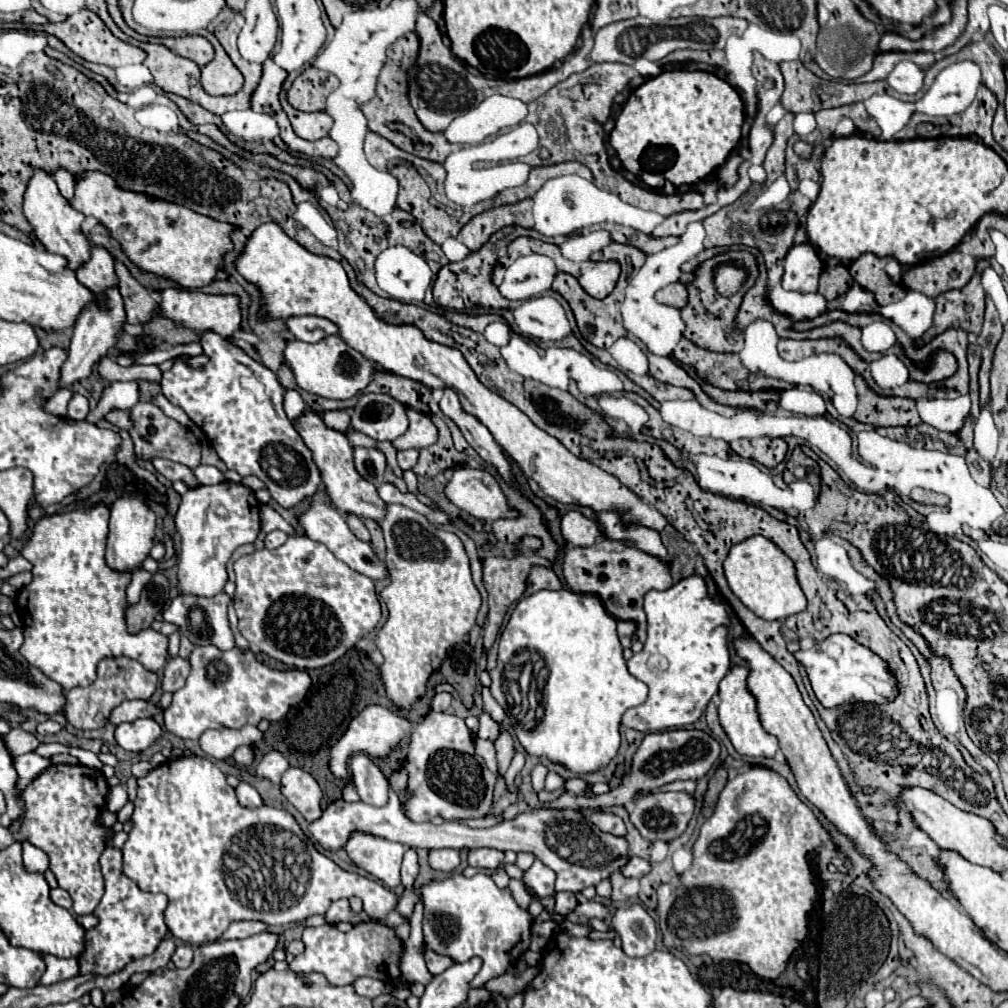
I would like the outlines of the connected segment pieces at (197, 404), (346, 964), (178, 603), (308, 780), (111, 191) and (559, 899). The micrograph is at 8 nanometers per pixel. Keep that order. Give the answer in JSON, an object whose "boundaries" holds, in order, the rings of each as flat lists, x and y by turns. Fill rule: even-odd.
{"boundaries":[[[213,330,201,332,199,340,203,352,207,352,209,356,209,362,205,364,203,370,191,370,187,364,177,362,171,370,163,372,161,378,163,396,171,404,183,408,189,414,189,418,207,434,219,458,227,464,229,470,235,470,241,476,253,474,259,480,263,480,273,500,279,502,283,508,293,508,305,498,313,498,313,494,321,486,321,472,313,460,311,450,305,446,305,442,301,442,301,436,297,434,297,430,293,428,291,420,283,410,285,388,279,384,277,374,271,372,261,362,247,356,245,350,235,346,229,338,223,338]],[[379,920,359,922,349,932,339,932,331,924,319,928,305,928,301,938,305,944,305,952,295,956,295,960,289,964,293,972,321,972,333,986,351,984,359,976,377,978,381,982,387,982,389,986,401,984,403,974,399,964,403,956,403,942,395,936,393,928,385,926]],[[225,592,211,596,211,598,203,598,203,596,177,596,169,610,163,612,163,618,167,622,173,622,181,628,181,634,185,634,193,644,215,644,221,650,229,650,235,646,235,638,233,632,229,628,229,620,227,620,227,604,229,604,229,596]],[[289,768,281,778,281,792,307,822,321,816,321,788,305,770]],[[97,170,83,172,77,178,75,196,71,200,71,206,75,210,83,212,85,216,95,216,97,220,101,220,105,224,105,228,109,230,109,234,121,244,125,254,135,264,139,264,143,270,155,272,159,276,167,276,183,288,201,288,201,286,211,284,217,278,217,272,221,270,223,256,233,250,231,232,237,230,235,224,219,222,215,218,193,212,187,206,167,202,167,200,161,200,161,198,153,198,153,196,143,194,143,192,133,192,133,190,119,188,117,180,109,174,105,174,105,172,97,172]],[[557,892,555,894,555,910,559,914,569,914,577,906,577,898,573,892]]]}

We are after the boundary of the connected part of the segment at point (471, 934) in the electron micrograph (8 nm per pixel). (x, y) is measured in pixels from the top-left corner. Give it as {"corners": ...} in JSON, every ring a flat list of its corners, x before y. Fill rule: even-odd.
{"corners":[[453,874,435,882,435,892,423,892,425,918,423,936,429,950,451,956,455,962,465,962,471,956,483,960,483,970,475,976,473,986,485,986,493,976,503,974,529,948,531,942,531,914,517,906,509,890,499,890,485,874,465,878]]}

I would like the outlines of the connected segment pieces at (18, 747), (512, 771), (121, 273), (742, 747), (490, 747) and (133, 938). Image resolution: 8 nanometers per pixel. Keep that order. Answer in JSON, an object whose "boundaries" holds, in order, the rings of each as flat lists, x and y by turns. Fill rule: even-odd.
{"boundaries":[[[11,728,11,732,5,736,5,746,13,756,33,752,37,748,37,744,39,744,39,740,21,728]],[[517,748,517,750,515,750,515,756,513,756,511,764,509,764,509,770,507,770,507,774,505,774,505,778,507,778,507,788,509,788,511,792,517,790,517,786,513,784,513,778,515,778,515,774,523,768,523,764,525,764,525,752]],[[115,258,115,274,119,280,119,290,125,300,125,312,127,312,127,322,139,322,143,324,151,312,157,308,157,302,149,296,149,292,131,276,127,266]],[[733,666,729,670,729,674,721,680,721,684,719,684,719,698,721,698,719,720,721,720,721,726,727,732,729,740,733,742,733,746,739,754,775,756,777,748,779,748,779,742,761,724,761,718,759,718,759,712,757,712,757,700,747,688,747,676,749,676,747,666]],[[476,739,475,740,475,749,477,754,483,757,485,760,485,764,487,764,487,768,492,772,497,772,497,758,496,758,496,750,492,742,488,740]],[[107,846,105,852,101,854,101,870,105,876,105,894,93,912,99,918,99,924,87,930,85,952,79,956,79,966,81,974,107,976,119,972,131,960,155,952,155,948,167,934,163,912,169,900,165,894,153,894,141,890,135,880,125,876,123,854,113,846]]]}

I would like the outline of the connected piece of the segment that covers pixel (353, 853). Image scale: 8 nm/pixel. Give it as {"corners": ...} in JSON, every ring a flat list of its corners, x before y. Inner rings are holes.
{"corners":[[355,830,343,848,359,868,379,878,385,886,397,888,399,868,405,852,403,844]]}

